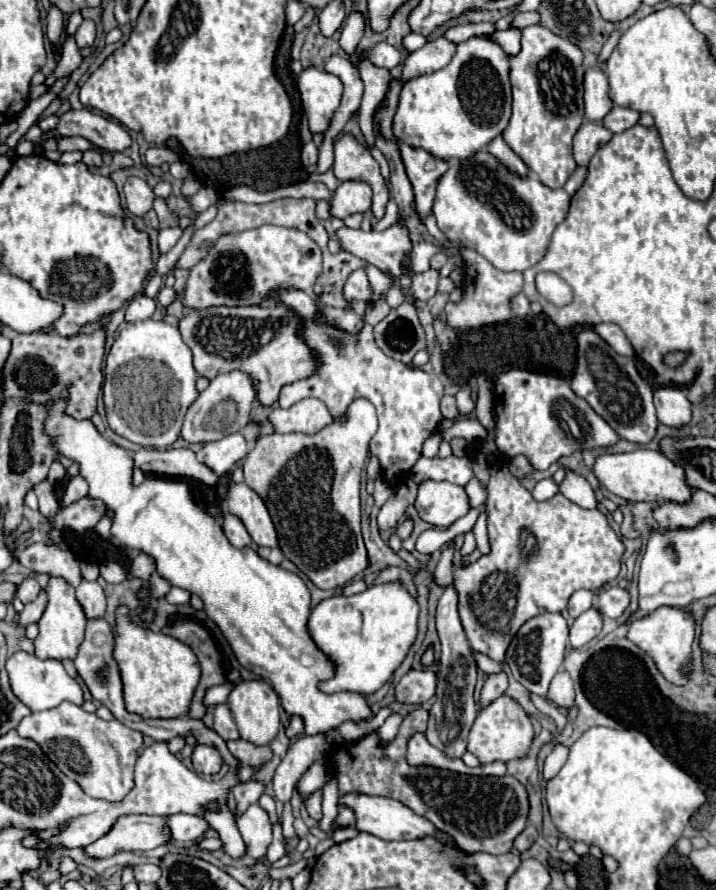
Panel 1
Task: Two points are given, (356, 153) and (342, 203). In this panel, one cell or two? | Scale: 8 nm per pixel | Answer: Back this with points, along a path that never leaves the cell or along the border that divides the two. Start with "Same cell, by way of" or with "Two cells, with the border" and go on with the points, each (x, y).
Two cells, with the border (342, 181), (362, 180), (363, 182), (368, 182), (372, 186), (373, 197), (372, 208), (370, 209), (370, 212)

